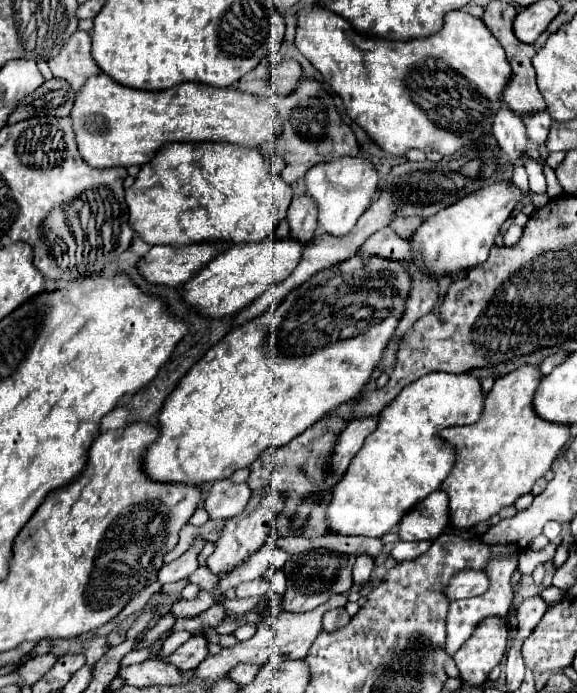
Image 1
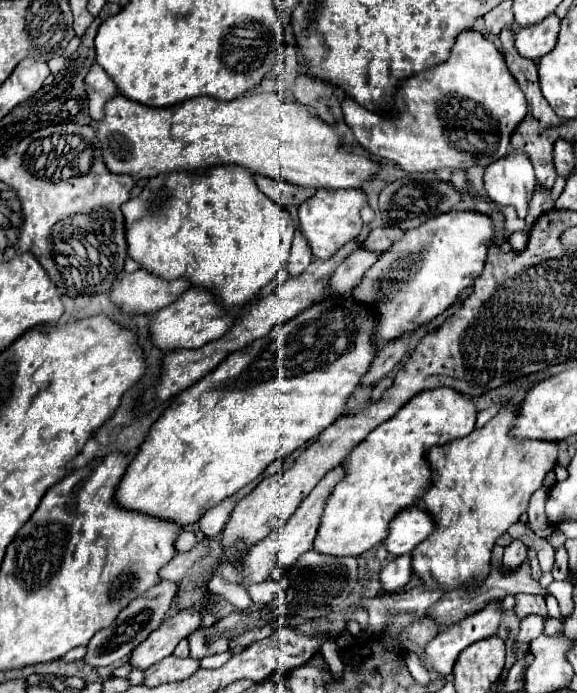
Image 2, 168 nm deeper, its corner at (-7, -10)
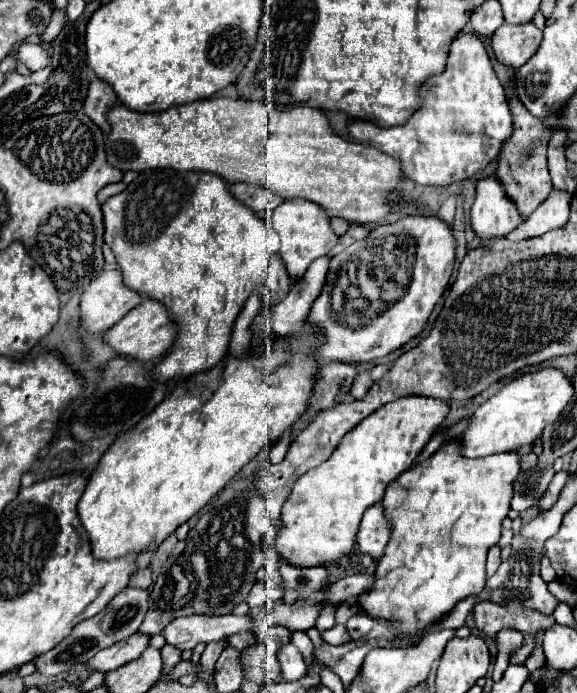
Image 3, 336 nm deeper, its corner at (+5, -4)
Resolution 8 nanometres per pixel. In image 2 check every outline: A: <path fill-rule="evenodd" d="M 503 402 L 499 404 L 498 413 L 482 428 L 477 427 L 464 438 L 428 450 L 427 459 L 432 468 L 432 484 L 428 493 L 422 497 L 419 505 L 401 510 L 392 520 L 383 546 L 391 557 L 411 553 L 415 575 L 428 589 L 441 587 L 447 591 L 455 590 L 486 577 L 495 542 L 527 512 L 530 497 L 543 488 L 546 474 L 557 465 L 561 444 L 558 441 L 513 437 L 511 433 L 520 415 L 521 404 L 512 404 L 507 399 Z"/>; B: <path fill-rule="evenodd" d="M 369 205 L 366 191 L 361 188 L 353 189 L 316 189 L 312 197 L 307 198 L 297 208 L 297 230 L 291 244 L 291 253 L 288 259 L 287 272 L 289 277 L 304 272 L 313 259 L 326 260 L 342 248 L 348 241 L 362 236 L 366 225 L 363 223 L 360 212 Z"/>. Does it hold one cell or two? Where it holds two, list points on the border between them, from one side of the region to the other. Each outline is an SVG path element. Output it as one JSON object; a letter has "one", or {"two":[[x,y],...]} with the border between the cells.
{"A":{"two":[[419,505],[434,519],[435,530],[410,552]]},"B":{"two":[[297,229],[302,232],[315,258]]}}

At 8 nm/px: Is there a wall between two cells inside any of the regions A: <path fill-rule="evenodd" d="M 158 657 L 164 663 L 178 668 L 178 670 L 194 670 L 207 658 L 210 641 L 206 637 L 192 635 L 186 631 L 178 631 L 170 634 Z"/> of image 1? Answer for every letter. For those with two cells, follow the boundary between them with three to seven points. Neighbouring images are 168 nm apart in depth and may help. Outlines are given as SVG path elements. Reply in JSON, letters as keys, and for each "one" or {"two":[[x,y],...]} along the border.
{"A":{"two":[[192,636],[177,648],[163,660]]}}

